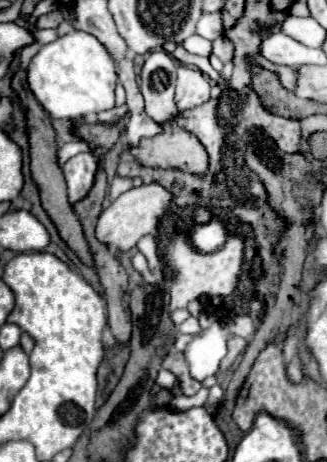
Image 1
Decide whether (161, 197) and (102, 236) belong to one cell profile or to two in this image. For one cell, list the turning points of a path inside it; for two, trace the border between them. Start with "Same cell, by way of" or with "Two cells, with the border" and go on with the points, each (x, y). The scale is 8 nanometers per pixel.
Same cell, by way of (126, 211)

